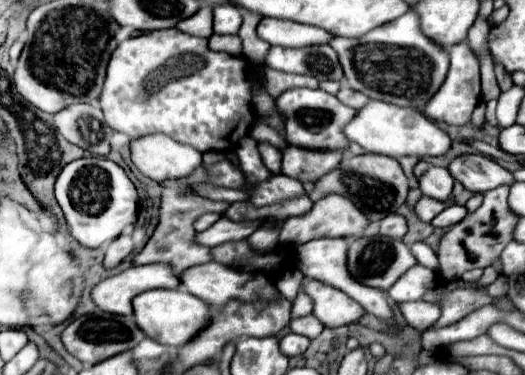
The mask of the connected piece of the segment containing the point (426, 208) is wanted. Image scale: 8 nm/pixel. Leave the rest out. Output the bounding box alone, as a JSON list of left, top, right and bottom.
[414,198,448,222]

